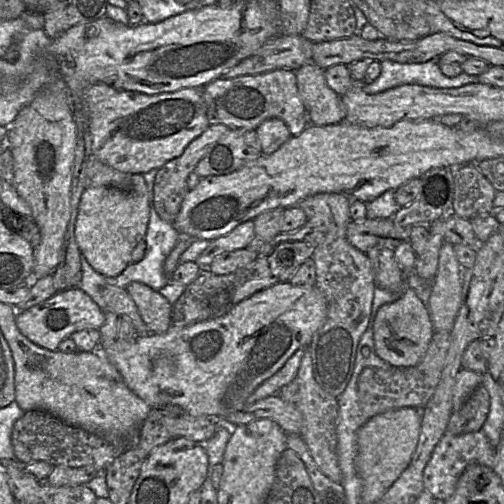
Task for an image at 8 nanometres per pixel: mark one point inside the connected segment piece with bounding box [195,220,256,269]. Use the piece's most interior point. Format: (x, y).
(238, 238)

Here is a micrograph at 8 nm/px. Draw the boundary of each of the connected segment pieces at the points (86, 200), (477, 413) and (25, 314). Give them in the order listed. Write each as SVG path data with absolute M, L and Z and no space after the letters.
M142 174L131 175L131 188L121 190L113 187L87 187L83 191L75 221L75 240L80 253L98 273L118 276L131 262L131 253L139 241L145 238L149 221L148 189Z
M485 386L476 388L464 405L451 414L447 435L458 436L482 429L490 411L490 395Z
M70 288L56 292L47 300L24 311L16 311L15 323L19 331L34 344L55 351L64 339L83 329L99 329L105 321L101 309L84 291Z

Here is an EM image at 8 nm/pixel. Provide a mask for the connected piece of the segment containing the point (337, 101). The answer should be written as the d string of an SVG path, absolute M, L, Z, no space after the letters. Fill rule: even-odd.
M307 63L295 70L297 88L311 125L333 125L346 116L341 96L327 84L325 69Z

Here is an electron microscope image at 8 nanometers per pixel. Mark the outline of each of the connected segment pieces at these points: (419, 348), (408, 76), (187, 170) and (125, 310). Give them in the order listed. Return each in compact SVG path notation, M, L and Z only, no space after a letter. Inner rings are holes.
M407 287L394 302L382 305L373 323L374 348L378 357L392 367L411 367L418 364L424 357L435 333L429 309L417 296L414 289Z
M384 60L380 64L380 75L373 82L363 84L363 90L367 94L377 94L408 84L434 88L459 88L467 84L479 83L478 76L464 72L456 77L447 77L435 60L423 63L398 63Z
M210 124L203 133L187 145L180 156L168 161L157 170L153 188L154 206L157 214L164 221L172 223L175 220L180 211L181 204L190 190L187 184L189 174L194 171L198 162L212 145L229 130L230 128L223 124Z
M107 285L102 288L102 295L106 302L106 311L111 311L118 316L128 316L138 334L151 333L125 288Z

